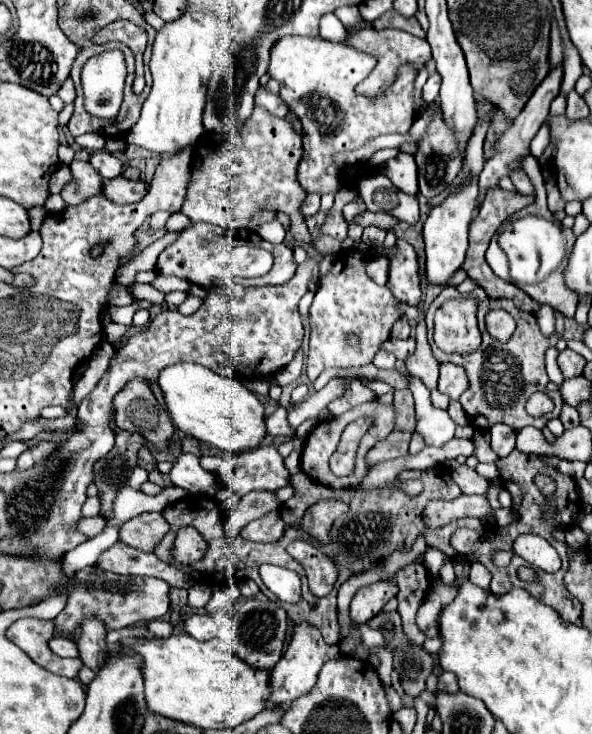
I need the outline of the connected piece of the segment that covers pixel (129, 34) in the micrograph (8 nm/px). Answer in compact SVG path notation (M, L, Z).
M117 20L117 22L111 22L103 30L97 32L92 41L101 45L109 42L109 40L123 42L133 50L135 62L137 62L137 76L135 76L135 84L133 84L133 94L141 94L143 88L145 88L143 52L145 52L145 46L147 46L147 34L137 24L131 24L127 20Z

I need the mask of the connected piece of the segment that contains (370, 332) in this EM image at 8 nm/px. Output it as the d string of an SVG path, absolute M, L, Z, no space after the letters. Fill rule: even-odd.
M351 248L341 252L341 256L333 262L331 270L327 272L327 276L323 276L319 280L319 288L315 294L315 300L309 308L309 316L311 316L311 338L309 338L309 352L307 352L307 378L309 382L315 382L317 376L325 370L325 368L359 368L365 366L373 360L373 356L379 352L381 344L389 338L389 332L393 328L393 324L401 318L401 312L397 308L397 299L387 286L377 286L369 280L365 268L371 260L371 250L369 248ZM355 334L359 338L357 346L351 346L347 342L347 336Z

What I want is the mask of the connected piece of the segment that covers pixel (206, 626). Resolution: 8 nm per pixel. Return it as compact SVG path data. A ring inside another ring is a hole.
M193 614L183 622L183 628L187 634L195 636L197 640L211 640L217 634L217 626L211 616L207 614Z

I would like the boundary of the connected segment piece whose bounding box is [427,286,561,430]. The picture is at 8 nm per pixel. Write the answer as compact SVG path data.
M447 286L435 300L433 304L429 306L427 310L427 338L429 338L429 344L431 344L431 350L435 354L435 360L437 362L453 362L453 364L461 364L465 370L467 370L467 376L469 376L469 390L465 390L465 394L459 398L461 406L465 408L467 416L471 418L471 422L479 428L479 430L487 430L491 428L493 422L503 422L507 426L511 426L513 430L519 430L527 424L533 424L537 428L543 428L547 424L547 418L557 418L559 412L561 412L561 396L559 394L553 394L553 412L545 414L545 418L533 418L525 412L525 402L527 398L533 394L533 392L547 392L547 372L545 372L545 350L549 344L555 344L557 342L557 334L547 340L541 332L539 332L539 324L537 324L537 318L529 312L521 312L511 300L507 298L499 298L499 300L493 300L493 298L487 298L483 288L475 288L471 292L477 300L479 300L479 310L477 310L477 316L483 316L489 308L503 308L507 310L515 320L517 320L517 332L515 336L507 342L507 344L491 344L491 336L487 336L487 332L481 332L481 346L479 350L475 350L473 354L443 354L435 342L433 342L433 316L435 316L435 310L451 300L451 298L461 298L461 294L453 288L453 286Z

